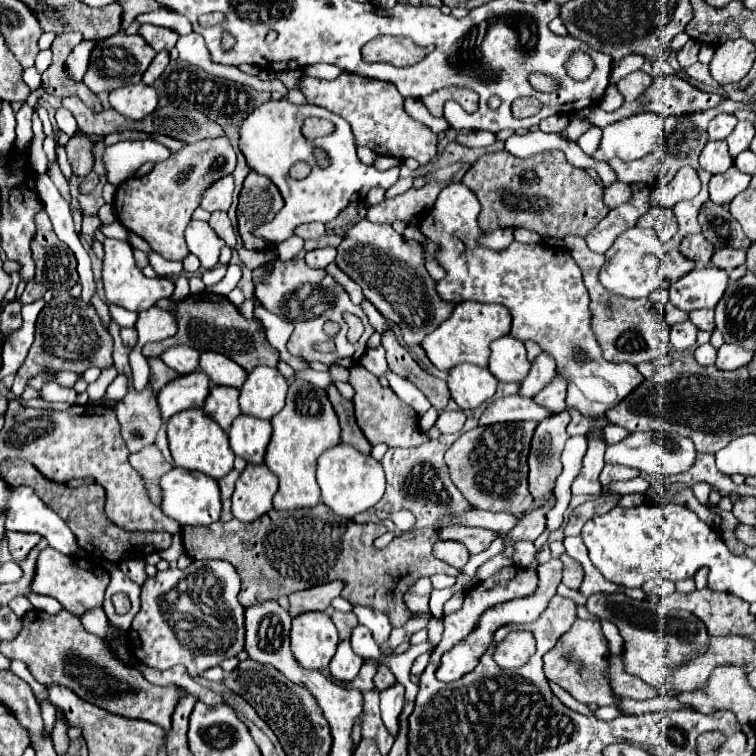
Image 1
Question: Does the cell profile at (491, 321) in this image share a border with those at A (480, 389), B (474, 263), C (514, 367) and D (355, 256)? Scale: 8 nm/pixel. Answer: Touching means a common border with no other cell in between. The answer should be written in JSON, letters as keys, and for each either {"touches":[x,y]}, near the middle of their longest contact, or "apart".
{"A":{"touches":[469,363]},"B":{"touches":[491,302]},"C":{"touches":[490,349]},"D":{"touches":[439,326]}}

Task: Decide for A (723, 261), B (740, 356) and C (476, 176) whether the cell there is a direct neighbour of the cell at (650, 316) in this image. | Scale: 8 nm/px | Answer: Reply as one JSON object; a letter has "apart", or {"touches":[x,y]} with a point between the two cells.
{"A":"apart","B":"apart","C":{"touches":[575,235]}}

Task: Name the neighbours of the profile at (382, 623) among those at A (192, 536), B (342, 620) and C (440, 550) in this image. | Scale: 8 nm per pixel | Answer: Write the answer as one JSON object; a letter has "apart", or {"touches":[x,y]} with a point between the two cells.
{"A":{"touches":[377,609]},"B":{"touches":[356,616]},"C":"apart"}

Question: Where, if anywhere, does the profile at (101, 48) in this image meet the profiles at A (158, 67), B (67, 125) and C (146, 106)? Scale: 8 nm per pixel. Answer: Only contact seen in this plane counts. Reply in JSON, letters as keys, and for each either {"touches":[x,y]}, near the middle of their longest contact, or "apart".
{"A":{"touches":[148,67]},"B":"apart","C":{"touches":[125,85]}}

